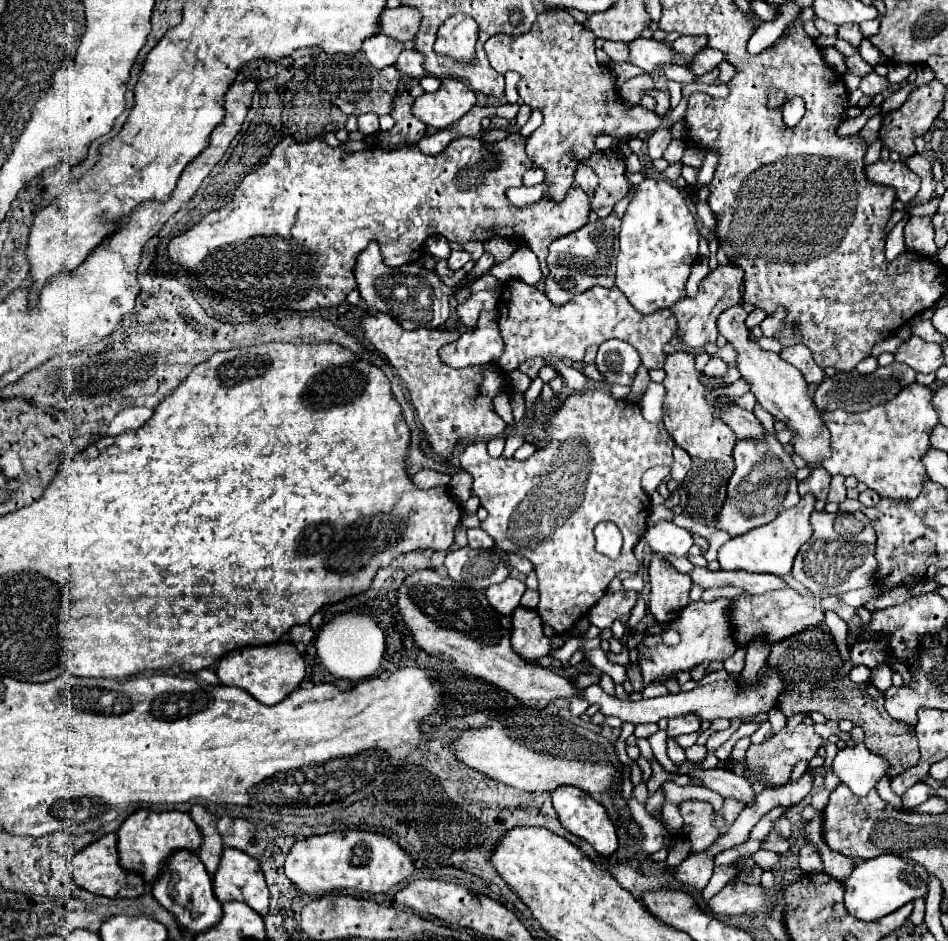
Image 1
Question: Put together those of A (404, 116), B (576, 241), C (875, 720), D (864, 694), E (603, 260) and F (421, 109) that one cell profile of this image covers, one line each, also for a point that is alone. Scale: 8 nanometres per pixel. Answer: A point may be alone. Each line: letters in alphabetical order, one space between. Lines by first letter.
A
B E
C D
F

